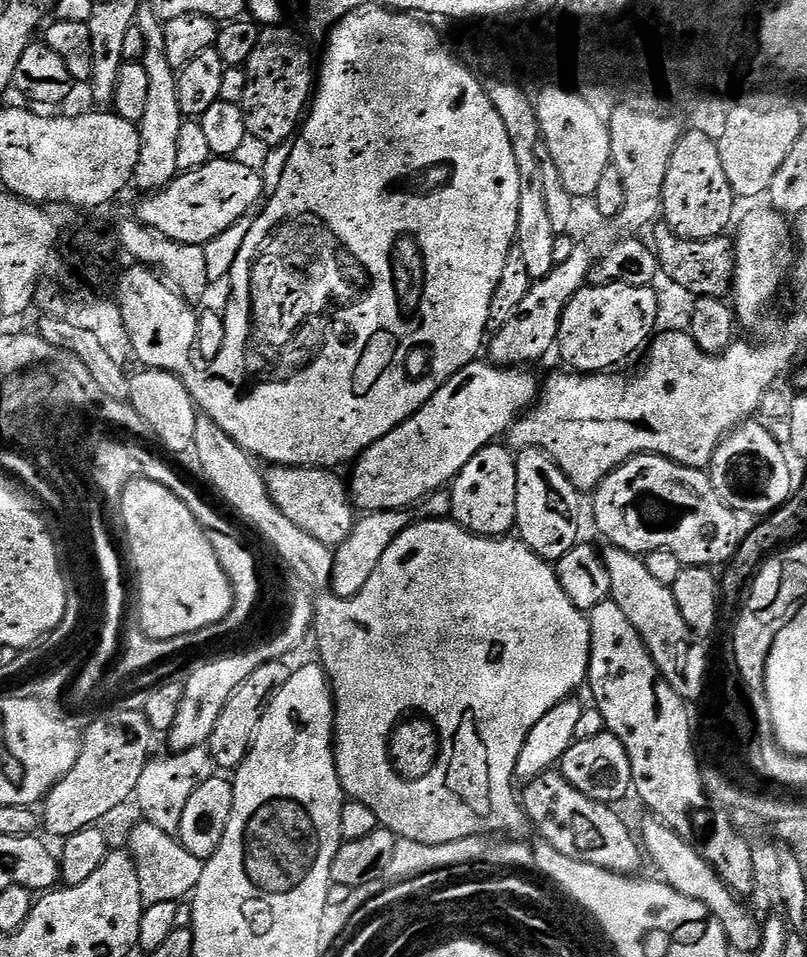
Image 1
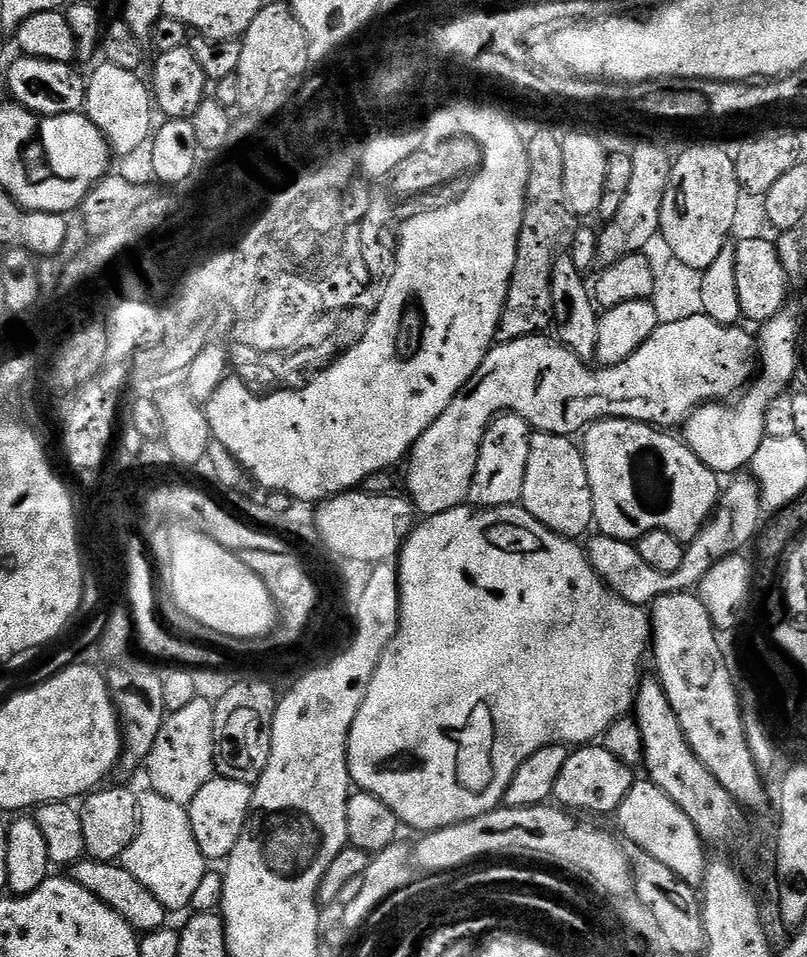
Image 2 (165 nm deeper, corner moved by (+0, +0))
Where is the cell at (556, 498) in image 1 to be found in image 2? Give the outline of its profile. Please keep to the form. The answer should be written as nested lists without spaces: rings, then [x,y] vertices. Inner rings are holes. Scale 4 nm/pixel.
[[[533,431],[520,504],[531,516],[538,518],[542,526],[560,536],[580,538],[588,527],[593,527],[594,502],[590,494],[590,478],[586,474],[583,451],[575,439]]]

